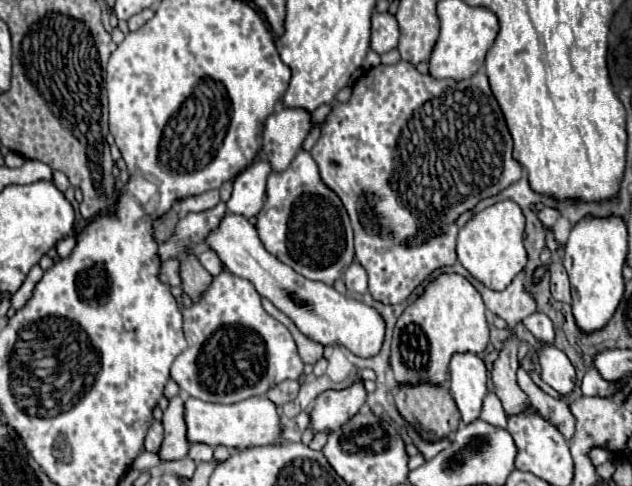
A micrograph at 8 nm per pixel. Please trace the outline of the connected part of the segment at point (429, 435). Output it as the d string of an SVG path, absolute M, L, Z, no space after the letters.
M401 385L395 389L395 403L397 403L401 417L427 441L441 441L449 437L451 433L455 433L461 425L459 409L447 385L441 385L441 389L437 389L435 385L419 385L419 387Z

